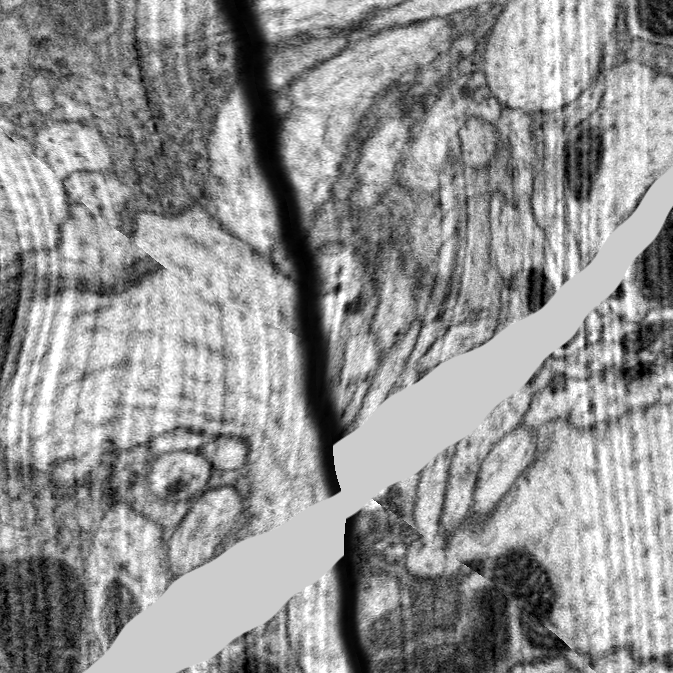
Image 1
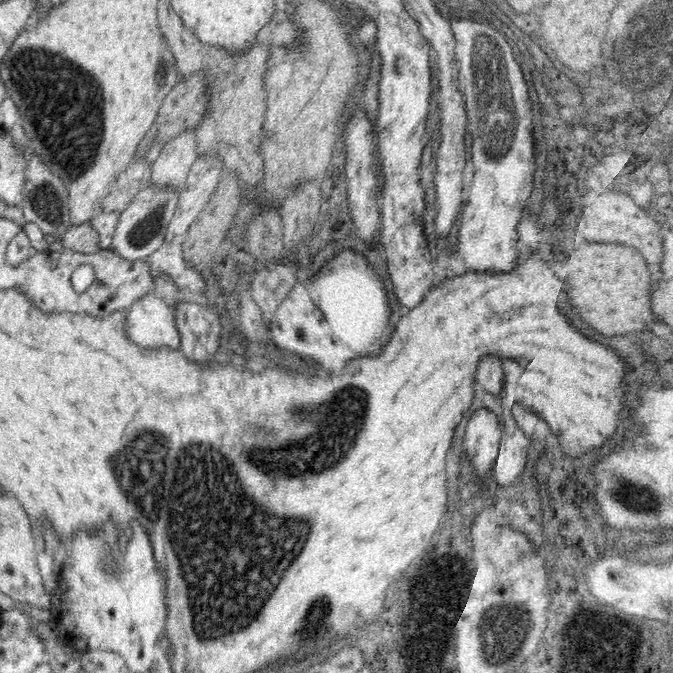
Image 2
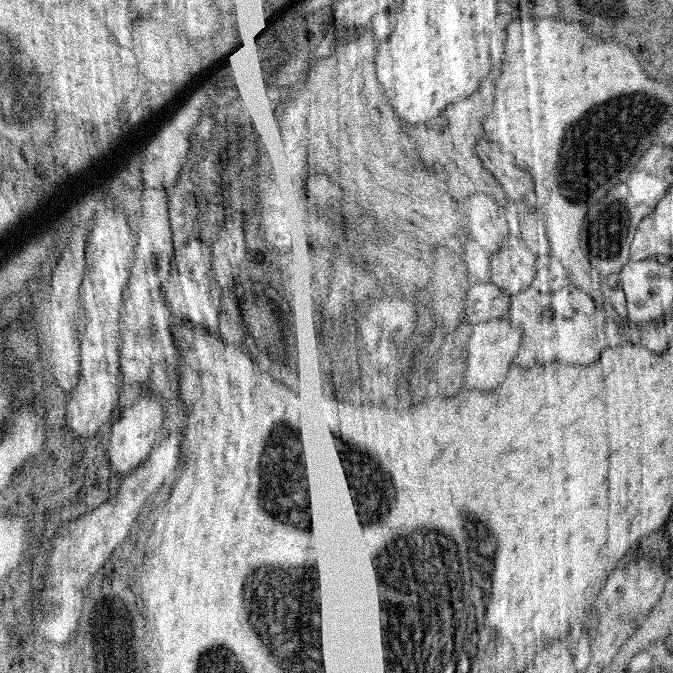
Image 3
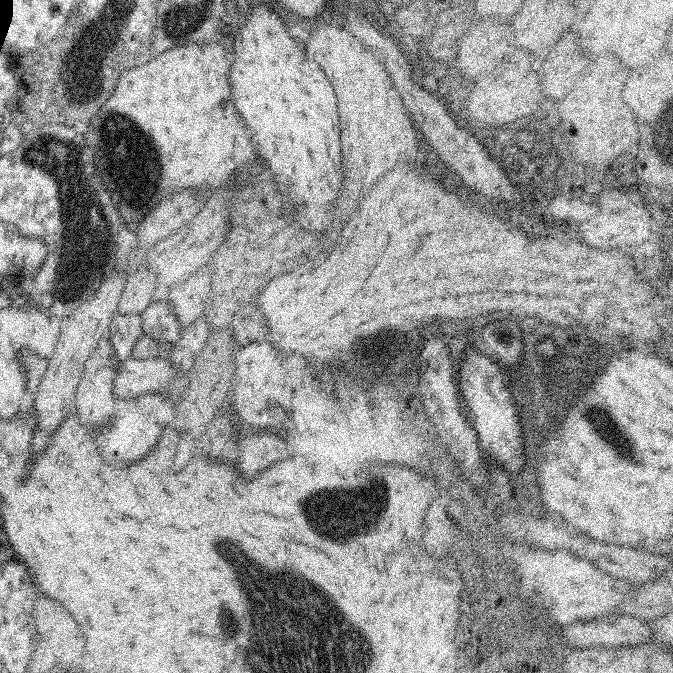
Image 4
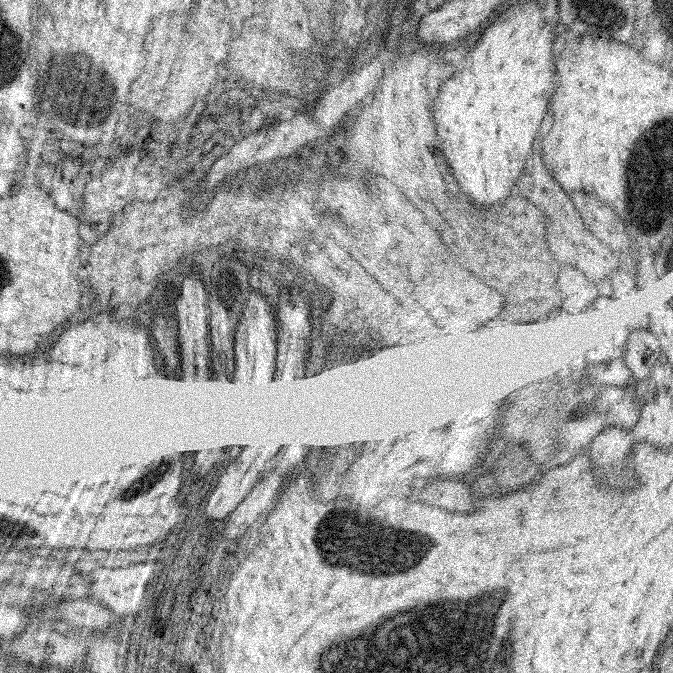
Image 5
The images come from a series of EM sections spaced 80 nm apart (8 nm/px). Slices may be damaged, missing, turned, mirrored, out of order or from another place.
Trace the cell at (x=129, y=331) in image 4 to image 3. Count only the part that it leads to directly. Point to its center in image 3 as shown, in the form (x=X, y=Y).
(x=550, y=277)

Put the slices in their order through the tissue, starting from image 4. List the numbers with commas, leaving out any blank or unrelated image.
4, 5, 3, 2, 1

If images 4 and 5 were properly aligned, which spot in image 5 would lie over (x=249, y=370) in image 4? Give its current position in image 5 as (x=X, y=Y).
(x=487, y=425)

